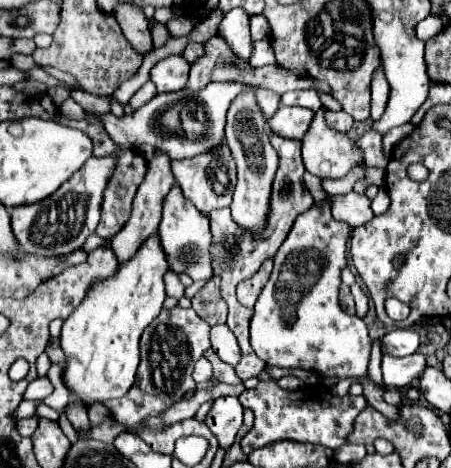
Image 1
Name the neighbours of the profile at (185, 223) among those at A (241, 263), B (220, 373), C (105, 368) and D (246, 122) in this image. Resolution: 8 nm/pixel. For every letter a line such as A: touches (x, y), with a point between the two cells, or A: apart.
A: touches (210, 246)
B: apart
C: touches (164, 251)
D: apart

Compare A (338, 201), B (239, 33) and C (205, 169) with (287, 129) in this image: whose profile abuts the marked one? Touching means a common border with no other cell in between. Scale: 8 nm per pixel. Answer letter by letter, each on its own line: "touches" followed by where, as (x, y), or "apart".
A: apart
B: apart
C: apart

